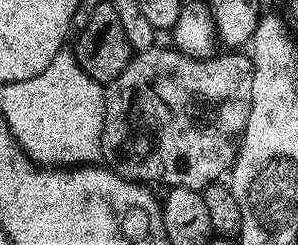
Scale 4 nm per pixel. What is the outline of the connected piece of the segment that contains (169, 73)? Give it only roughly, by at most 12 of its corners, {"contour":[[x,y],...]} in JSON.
{"contour":[[137,52],[104,91],[101,162],[219,182],[252,109],[250,56]]}

